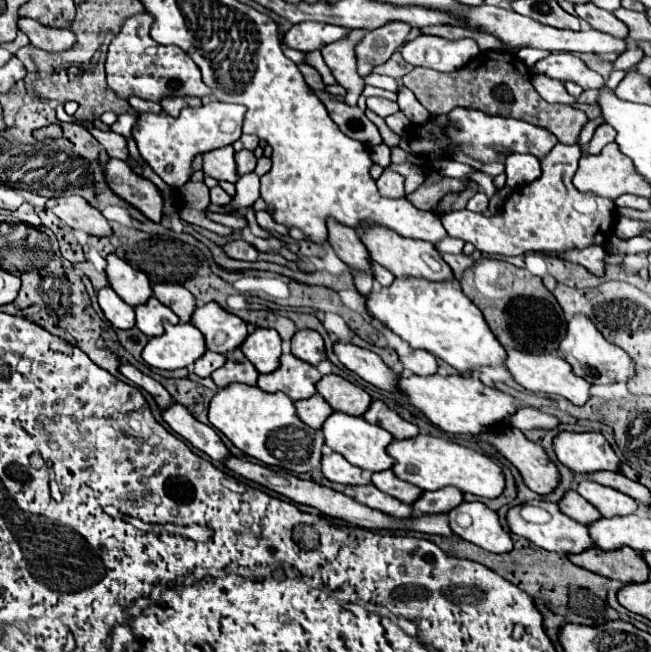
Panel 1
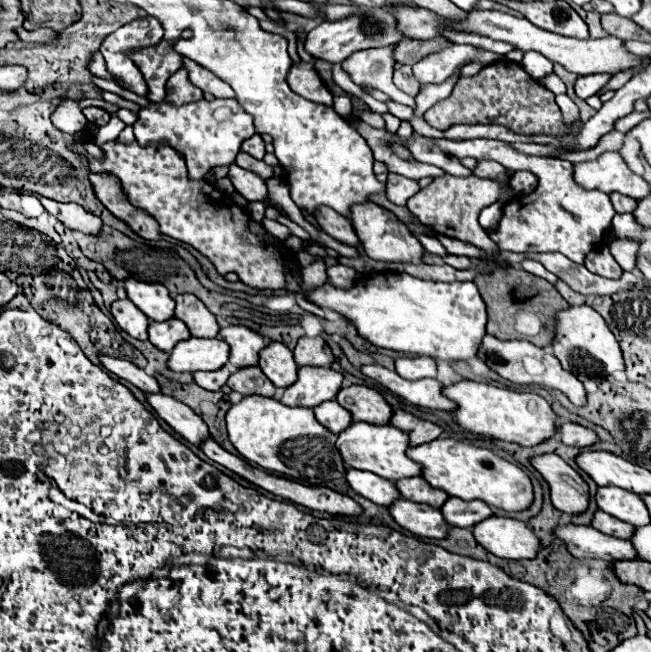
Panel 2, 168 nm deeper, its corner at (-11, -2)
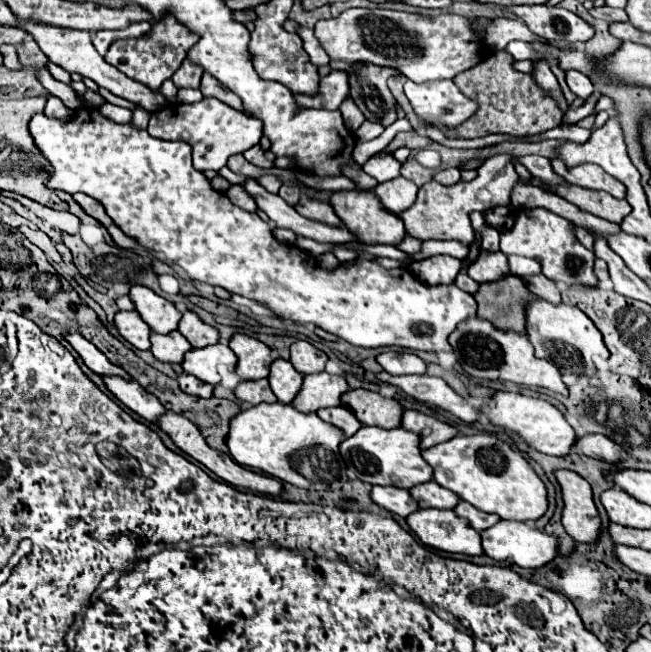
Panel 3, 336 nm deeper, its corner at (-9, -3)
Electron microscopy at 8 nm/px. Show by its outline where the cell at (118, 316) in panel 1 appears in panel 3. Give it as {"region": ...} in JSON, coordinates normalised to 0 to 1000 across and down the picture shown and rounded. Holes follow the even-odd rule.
{"region":[[[181,477],[175,486],[181,511],[209,535],[230,535],[230,502],[212,483],[212,477]]]}

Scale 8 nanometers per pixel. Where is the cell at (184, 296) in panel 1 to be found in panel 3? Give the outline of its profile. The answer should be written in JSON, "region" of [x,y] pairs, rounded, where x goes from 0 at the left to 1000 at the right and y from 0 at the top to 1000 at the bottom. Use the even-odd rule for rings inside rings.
{"region":[[[283,477],[273,508],[292,523],[295,532],[316,532],[335,523],[335,505],[326,498],[316,498],[298,477]]]}

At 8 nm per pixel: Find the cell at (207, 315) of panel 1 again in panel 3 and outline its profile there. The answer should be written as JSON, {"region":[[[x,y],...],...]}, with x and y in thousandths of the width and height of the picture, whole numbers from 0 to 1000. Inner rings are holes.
{"region":[[[363,511],[353,520],[353,535],[363,541],[363,572],[369,581],[402,581],[412,575],[412,557],[418,557],[418,538],[402,523]]]}

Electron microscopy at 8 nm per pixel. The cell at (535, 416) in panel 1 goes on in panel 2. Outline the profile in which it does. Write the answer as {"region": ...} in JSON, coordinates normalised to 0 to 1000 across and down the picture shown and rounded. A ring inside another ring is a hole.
{"region":[[[860,650],[857,675],[863,675],[869,684],[906,687],[906,684],[912,684],[919,678],[919,669],[916,669],[912,660],[897,656],[891,650]]]}

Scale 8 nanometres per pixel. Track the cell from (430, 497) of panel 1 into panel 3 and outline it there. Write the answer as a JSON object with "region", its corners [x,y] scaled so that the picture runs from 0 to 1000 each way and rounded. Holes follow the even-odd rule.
{"region":[[[707,768],[707,771],[697,778],[697,787],[700,787],[704,793],[716,796],[728,814],[743,814],[743,811],[750,811],[750,808],[756,808],[756,805],[762,805],[762,802],[768,799],[765,790],[734,784],[731,778],[722,778],[722,771],[716,771],[716,768]]]}

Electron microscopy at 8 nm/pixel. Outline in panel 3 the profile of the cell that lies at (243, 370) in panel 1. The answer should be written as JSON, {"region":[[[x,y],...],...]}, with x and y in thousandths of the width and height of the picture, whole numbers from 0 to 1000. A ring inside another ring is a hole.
{"region":[[[396,581],[396,584],[369,584],[366,594],[359,597],[359,606],[369,615],[378,615],[384,621],[396,618],[421,618],[424,606],[418,603],[412,581]]]}

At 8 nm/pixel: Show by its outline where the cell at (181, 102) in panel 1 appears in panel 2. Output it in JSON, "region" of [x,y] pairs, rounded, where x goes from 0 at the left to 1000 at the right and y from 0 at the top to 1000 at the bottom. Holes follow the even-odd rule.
{"region":[[[276,104],[270,113],[261,117],[261,123],[255,129],[255,156],[267,160],[267,163],[280,163],[280,160],[301,156],[301,153],[310,153],[310,138],[301,135],[289,123],[289,110],[283,104]]]}

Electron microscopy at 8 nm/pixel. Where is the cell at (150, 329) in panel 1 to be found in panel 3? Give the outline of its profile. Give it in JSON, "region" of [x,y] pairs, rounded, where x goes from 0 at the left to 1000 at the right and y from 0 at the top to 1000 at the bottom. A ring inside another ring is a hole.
{"region":[[[261,508],[255,514],[233,511],[230,523],[233,523],[230,538],[237,541],[237,548],[255,557],[280,557],[283,541],[292,535],[289,520],[276,514],[276,508]]]}

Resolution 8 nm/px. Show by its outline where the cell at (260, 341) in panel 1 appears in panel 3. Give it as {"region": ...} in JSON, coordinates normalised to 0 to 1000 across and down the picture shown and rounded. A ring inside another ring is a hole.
{"region":[[[421,551],[415,557],[412,584],[415,584],[415,594],[418,594],[421,606],[433,618],[445,618],[464,594],[464,575],[439,551]]]}

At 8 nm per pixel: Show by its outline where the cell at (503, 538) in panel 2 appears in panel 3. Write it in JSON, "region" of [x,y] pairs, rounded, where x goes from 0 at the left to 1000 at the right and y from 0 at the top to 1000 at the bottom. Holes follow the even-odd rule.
{"region":[[[765,799],[759,808],[750,808],[737,821],[740,821],[743,848],[750,854],[762,857],[762,860],[783,860],[796,870],[823,873],[823,870],[833,870],[833,867],[839,867],[842,860],[848,860],[854,854],[854,827],[839,821],[829,811],[817,811],[811,802]]]}

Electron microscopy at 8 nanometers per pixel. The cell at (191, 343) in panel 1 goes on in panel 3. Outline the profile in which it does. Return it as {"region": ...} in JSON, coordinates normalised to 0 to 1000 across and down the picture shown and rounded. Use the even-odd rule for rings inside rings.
{"region":[[[320,529],[320,532],[298,532],[283,544],[280,566],[313,587],[335,590],[344,569],[356,569],[363,560],[363,544],[350,529]]]}

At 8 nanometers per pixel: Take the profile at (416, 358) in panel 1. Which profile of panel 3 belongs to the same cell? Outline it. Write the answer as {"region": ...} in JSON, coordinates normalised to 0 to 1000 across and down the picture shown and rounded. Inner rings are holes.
{"region":[[[593,538],[578,548],[578,554],[599,572],[599,575],[651,575],[654,557],[636,541],[611,541]]]}

